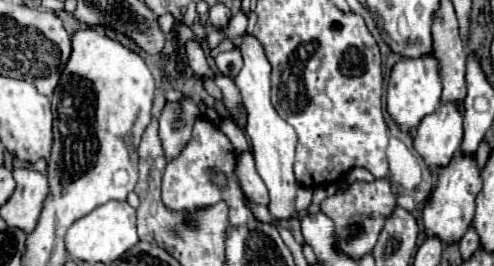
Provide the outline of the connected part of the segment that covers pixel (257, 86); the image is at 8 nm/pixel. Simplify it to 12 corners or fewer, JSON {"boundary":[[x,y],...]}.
{"boundary":[[252,32],[236,86],[256,170],[278,220],[294,216],[296,132],[270,102],[270,62]]}

